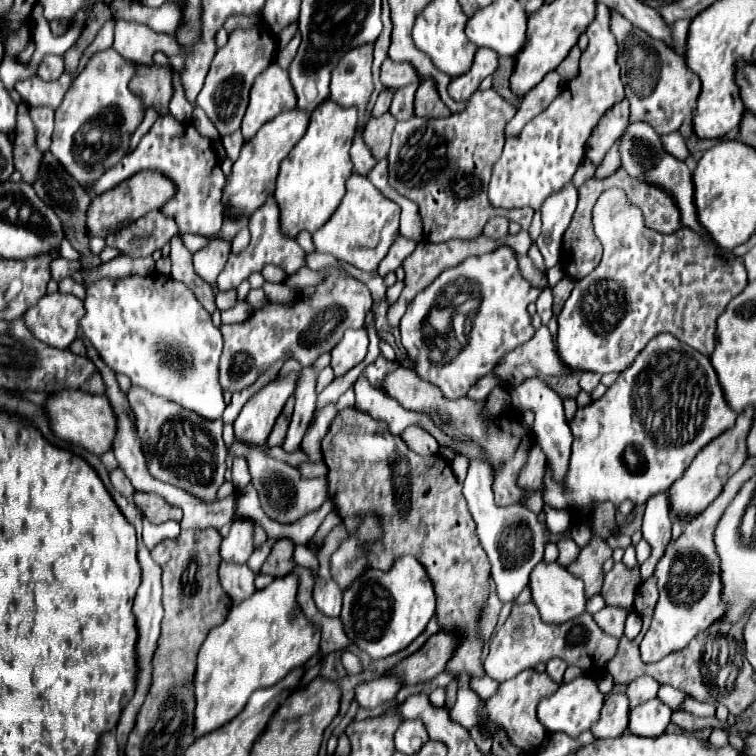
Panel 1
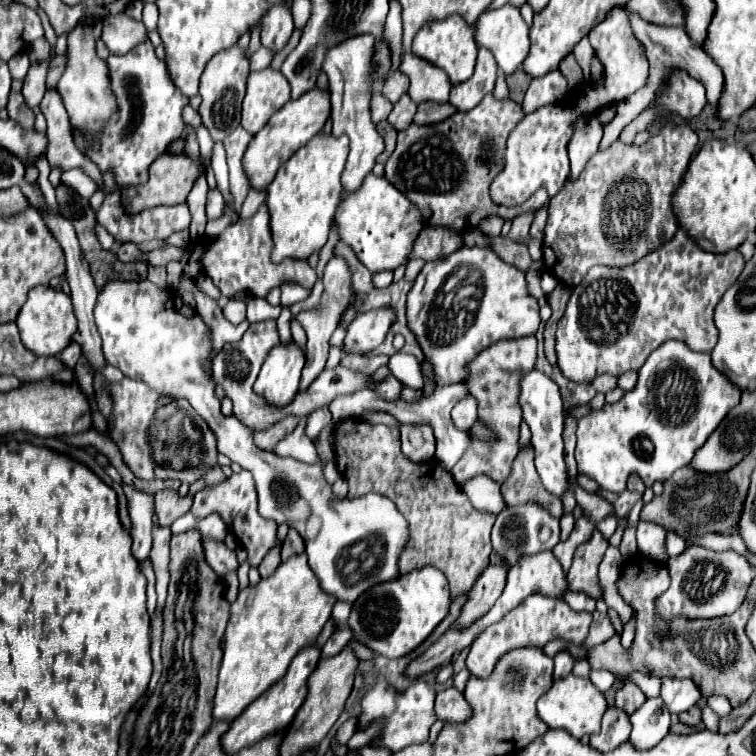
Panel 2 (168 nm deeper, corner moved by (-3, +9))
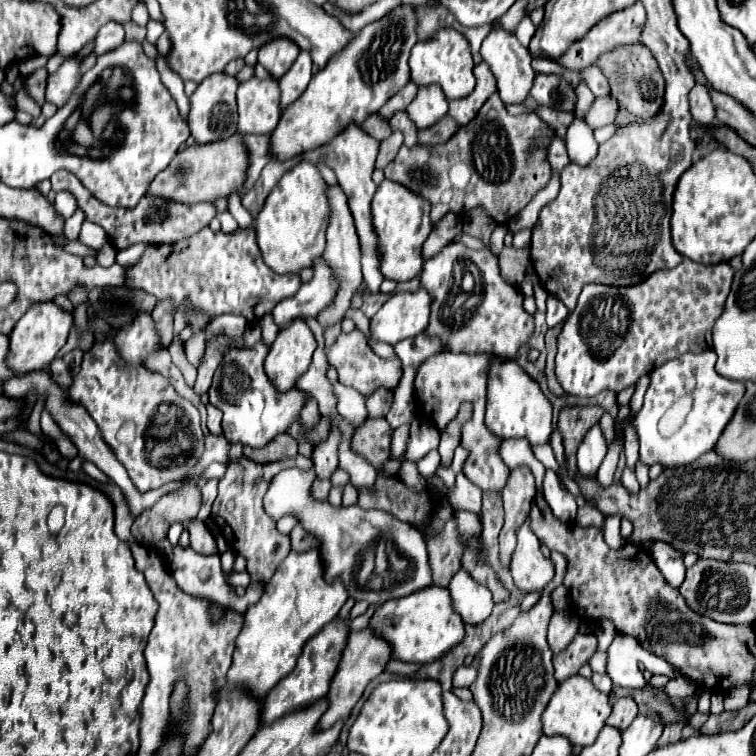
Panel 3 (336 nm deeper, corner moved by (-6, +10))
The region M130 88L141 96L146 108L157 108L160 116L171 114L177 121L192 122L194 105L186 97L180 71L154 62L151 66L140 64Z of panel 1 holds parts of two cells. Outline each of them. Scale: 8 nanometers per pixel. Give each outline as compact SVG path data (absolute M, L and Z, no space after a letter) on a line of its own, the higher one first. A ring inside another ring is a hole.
M152 62L151 66L140 64L130 88L140 95L145 107L155 107L160 116L170 114L169 103L173 96L172 69Z
M172 69L173 96L169 103L169 112L177 121L192 122L194 105L188 101L185 88L181 84L180 71Z

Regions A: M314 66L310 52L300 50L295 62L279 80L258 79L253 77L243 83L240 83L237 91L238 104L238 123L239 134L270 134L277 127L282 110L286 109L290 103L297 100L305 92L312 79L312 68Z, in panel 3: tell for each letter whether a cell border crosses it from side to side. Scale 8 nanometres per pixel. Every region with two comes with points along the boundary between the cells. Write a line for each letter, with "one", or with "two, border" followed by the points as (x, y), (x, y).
A: two, border (278, 80), (280, 95), (282, 109)

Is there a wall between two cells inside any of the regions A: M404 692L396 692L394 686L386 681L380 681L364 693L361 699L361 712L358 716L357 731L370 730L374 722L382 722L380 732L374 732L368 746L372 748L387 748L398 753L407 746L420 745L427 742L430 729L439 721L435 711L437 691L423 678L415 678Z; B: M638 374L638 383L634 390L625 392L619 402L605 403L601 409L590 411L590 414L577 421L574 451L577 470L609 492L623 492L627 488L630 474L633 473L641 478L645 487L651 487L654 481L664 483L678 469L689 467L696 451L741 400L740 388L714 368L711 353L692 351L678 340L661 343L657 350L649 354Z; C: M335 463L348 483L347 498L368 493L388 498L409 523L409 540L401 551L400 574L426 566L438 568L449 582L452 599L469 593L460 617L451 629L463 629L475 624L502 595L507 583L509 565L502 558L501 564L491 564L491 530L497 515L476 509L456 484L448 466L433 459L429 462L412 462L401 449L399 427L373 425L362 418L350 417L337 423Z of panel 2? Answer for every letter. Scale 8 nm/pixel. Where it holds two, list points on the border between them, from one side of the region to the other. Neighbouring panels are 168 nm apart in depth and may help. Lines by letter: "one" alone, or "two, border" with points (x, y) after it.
A: one
B: one
C: two, border (490, 564), (475, 580), (469, 592)

